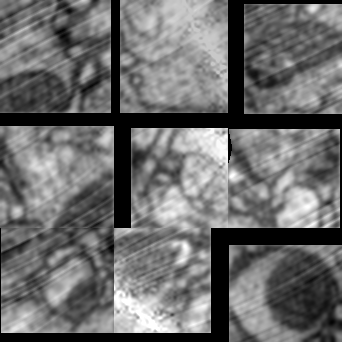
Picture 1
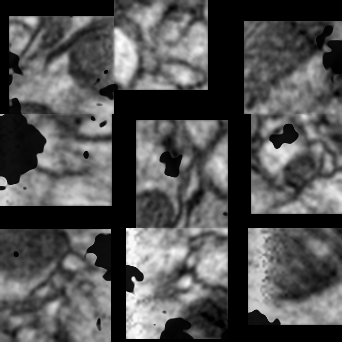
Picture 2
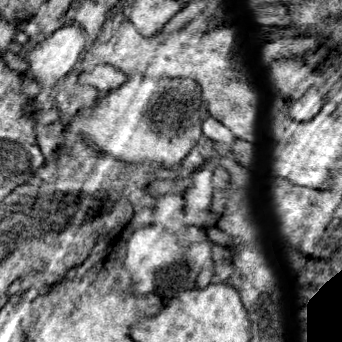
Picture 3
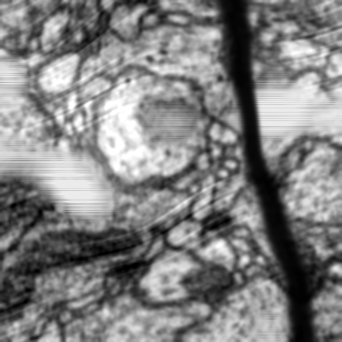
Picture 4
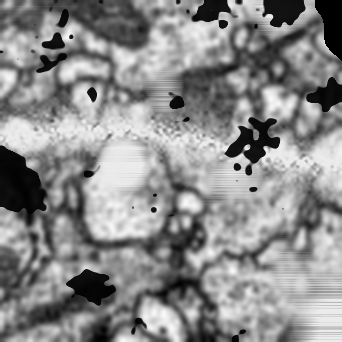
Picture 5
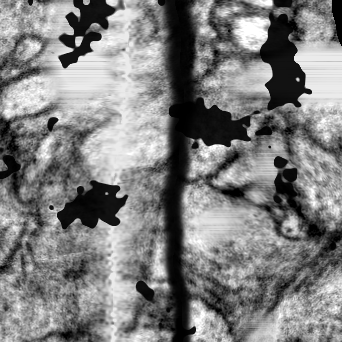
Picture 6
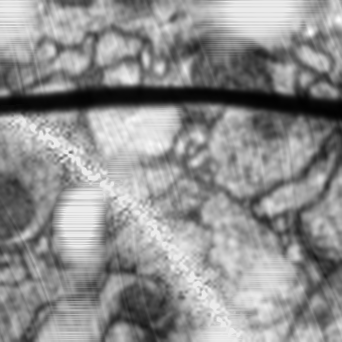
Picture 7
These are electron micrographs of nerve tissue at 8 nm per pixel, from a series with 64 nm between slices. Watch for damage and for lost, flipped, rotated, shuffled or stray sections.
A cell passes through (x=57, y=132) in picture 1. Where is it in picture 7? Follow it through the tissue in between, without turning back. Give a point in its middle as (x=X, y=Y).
(x=313, y=185)

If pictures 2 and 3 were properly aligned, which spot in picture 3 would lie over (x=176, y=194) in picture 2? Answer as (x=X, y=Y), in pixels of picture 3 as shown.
(x=33, y=143)

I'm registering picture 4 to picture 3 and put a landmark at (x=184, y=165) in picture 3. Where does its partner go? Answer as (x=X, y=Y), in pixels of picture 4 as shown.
(x=188, y=176)

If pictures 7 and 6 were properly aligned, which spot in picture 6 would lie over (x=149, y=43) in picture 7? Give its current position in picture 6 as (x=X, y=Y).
(x=154, y=13)

